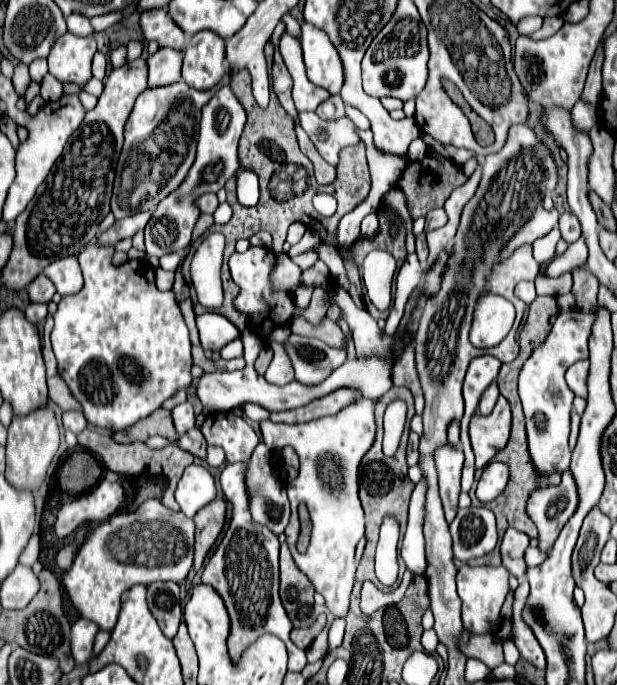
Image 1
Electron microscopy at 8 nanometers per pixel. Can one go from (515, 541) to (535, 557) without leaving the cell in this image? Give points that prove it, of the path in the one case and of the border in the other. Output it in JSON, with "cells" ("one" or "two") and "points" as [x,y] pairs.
{"cells":"two","points":[[528,567],[524,559],[524,553],[525,550],[530,546],[530,539]]}

